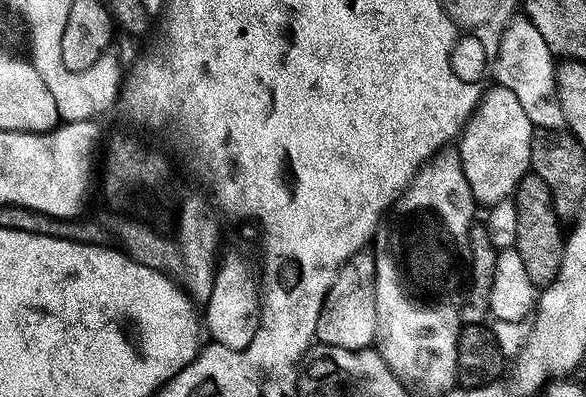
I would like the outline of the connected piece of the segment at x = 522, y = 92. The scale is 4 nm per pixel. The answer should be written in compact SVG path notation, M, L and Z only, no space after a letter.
M523 16L514 17L505 28L500 50L491 64L491 72L498 79L498 85L509 88L518 98L519 104L525 106L527 118L530 118L534 126L540 124L544 131L555 132L565 125L562 107L557 99L556 65L556 59L546 40Z

